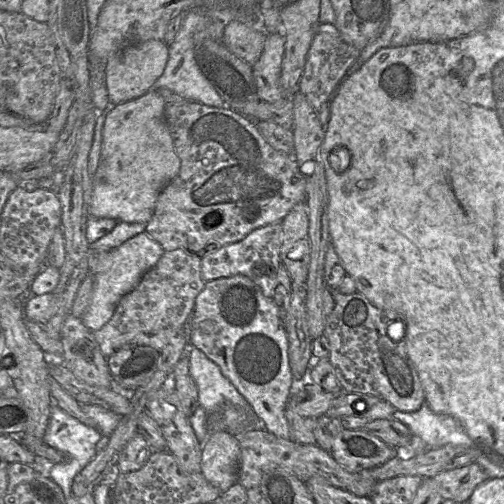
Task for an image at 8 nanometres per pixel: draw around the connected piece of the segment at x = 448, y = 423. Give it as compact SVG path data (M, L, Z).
M426 403L413 412L396 410L392 419L405 424L412 434L419 436L427 450L446 445L464 447L475 445L454 417L436 413Z

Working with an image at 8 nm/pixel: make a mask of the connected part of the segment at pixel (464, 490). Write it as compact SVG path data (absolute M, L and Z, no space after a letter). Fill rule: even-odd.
M472 463L444 471L433 477L433 480L443 500L461 503L468 501L475 488L488 478L488 475L480 465Z

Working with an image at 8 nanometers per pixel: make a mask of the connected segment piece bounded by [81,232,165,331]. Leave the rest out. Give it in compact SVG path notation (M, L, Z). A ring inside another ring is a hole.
M142 232L122 245L104 252L93 252L89 258L89 272L93 276L93 295L89 307L81 317L91 331L101 329L112 318L120 299L132 291L142 276L152 269L164 254L162 246L146 232Z

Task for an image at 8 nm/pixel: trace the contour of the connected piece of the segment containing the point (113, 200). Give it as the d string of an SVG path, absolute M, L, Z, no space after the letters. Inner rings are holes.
M155 89L116 106L105 119L99 163L92 176L88 218L147 224L162 189L179 173L180 159L165 119L166 102Z

